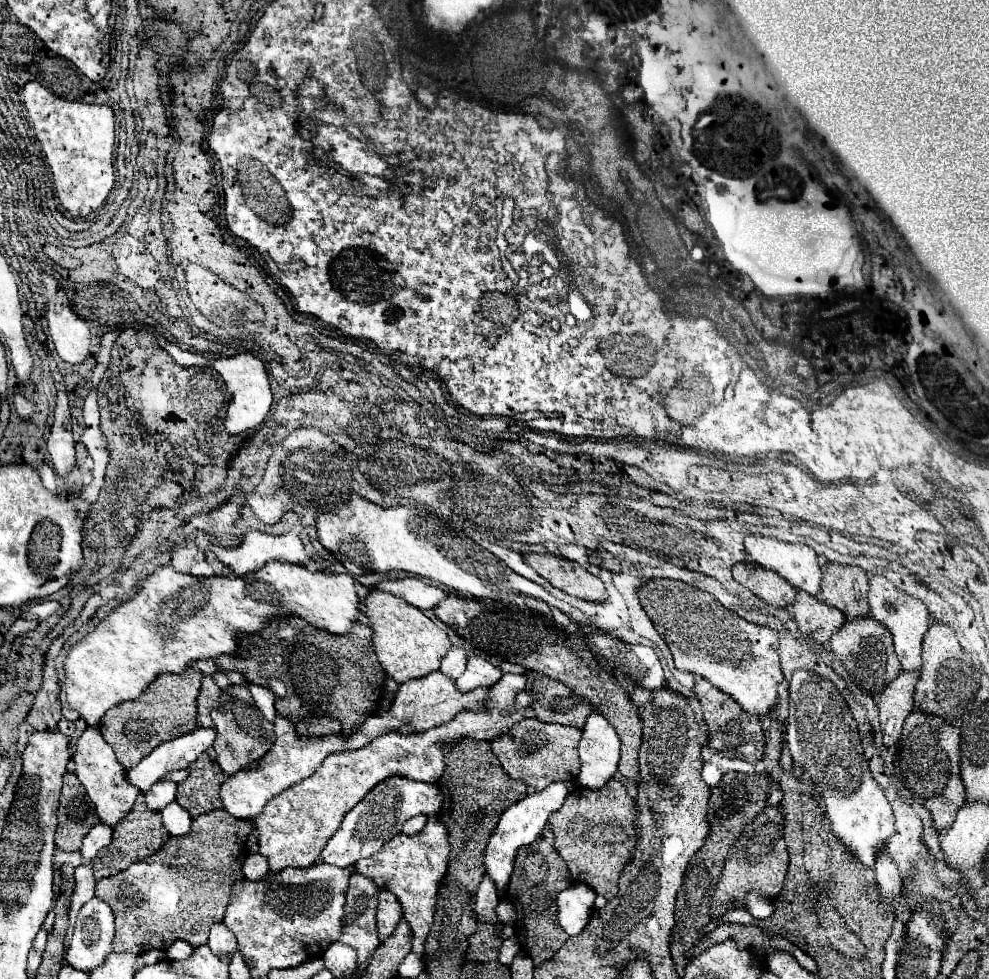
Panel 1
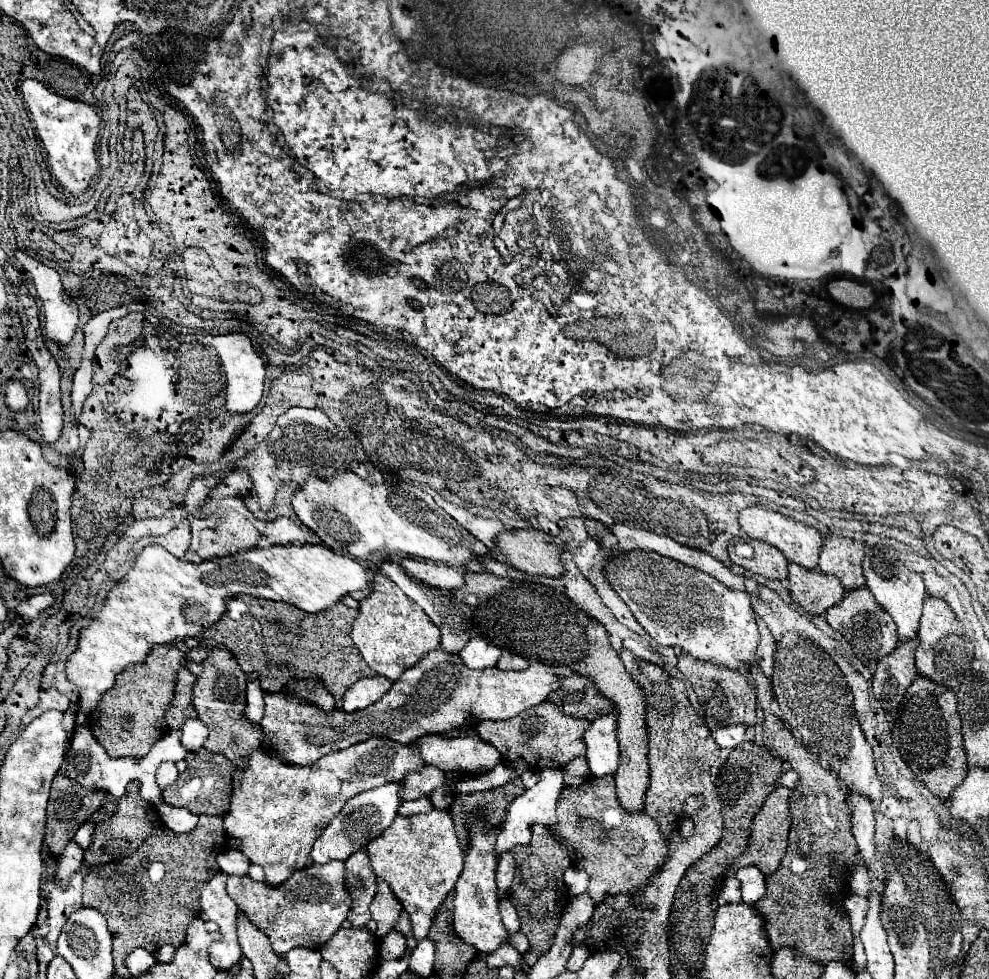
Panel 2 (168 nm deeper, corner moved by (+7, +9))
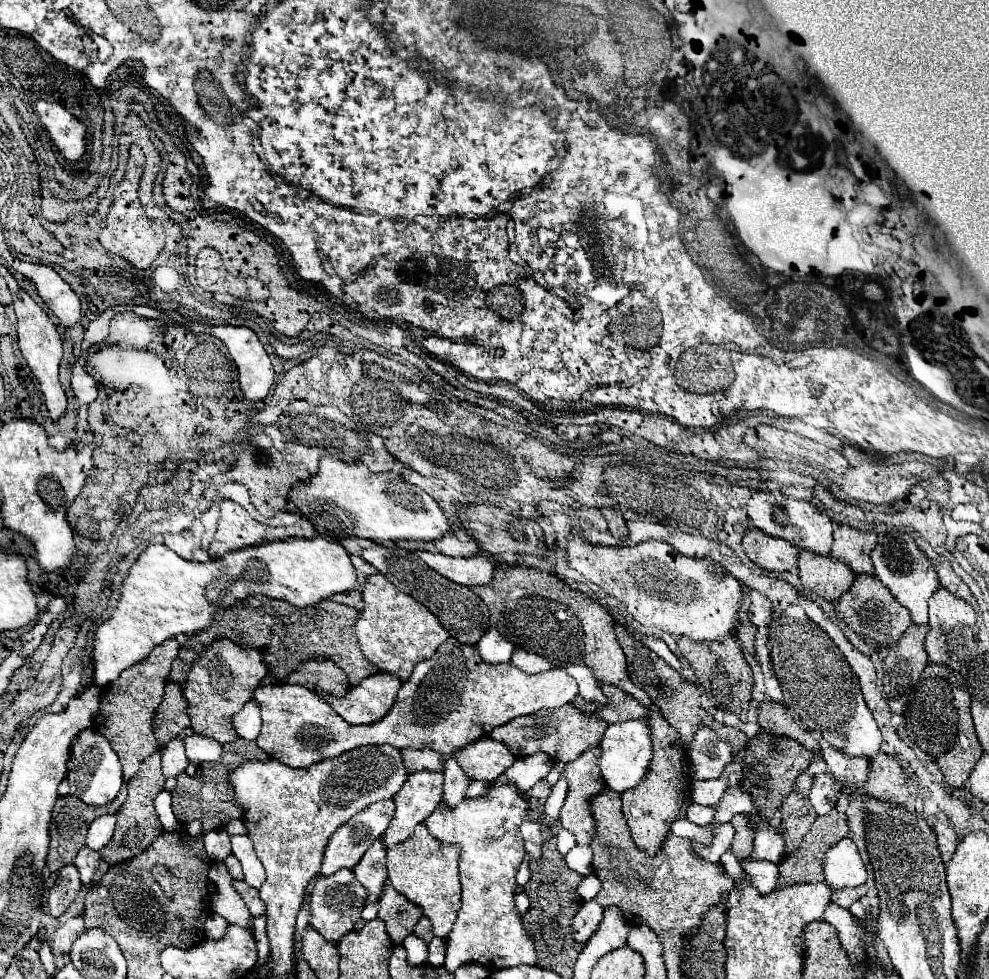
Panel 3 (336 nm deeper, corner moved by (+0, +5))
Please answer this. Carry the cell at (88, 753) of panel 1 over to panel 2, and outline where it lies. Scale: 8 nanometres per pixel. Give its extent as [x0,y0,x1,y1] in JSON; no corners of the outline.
[75,823,95,849]

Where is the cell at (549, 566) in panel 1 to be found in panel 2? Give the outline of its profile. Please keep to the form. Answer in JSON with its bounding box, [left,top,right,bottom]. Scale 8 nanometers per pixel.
[495,529,565,577]

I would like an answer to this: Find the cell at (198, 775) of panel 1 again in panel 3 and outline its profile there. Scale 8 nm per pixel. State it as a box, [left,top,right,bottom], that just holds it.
[172,739,268,831]

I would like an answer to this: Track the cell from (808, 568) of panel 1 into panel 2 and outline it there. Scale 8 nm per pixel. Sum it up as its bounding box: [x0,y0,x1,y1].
[739,505,823,569]

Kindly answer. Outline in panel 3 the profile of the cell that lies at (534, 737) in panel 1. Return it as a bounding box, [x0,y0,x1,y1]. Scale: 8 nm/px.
[490,703,608,763]

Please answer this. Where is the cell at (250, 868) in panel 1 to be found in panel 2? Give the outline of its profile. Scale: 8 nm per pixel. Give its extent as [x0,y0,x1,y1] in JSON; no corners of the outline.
[217,849,249,875]

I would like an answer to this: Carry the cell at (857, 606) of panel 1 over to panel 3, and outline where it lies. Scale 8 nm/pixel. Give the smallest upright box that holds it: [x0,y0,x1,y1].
[832,525,876,575]

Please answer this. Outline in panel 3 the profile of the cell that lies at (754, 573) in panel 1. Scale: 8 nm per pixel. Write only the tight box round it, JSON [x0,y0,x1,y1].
[742,529,800,573]

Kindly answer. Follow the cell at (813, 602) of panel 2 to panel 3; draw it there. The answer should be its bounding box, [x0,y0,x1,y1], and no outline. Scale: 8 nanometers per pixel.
[798,551,854,601]

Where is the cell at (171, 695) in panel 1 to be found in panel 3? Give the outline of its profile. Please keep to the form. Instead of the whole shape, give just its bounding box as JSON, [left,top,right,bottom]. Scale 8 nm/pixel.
[92,639,180,781]

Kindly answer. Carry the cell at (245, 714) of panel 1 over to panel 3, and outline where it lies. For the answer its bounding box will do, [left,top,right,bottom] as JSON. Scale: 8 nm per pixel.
[184,639,266,745]

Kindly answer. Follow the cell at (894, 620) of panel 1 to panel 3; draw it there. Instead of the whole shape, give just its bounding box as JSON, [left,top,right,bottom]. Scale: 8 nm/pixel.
[870,531,940,625]

